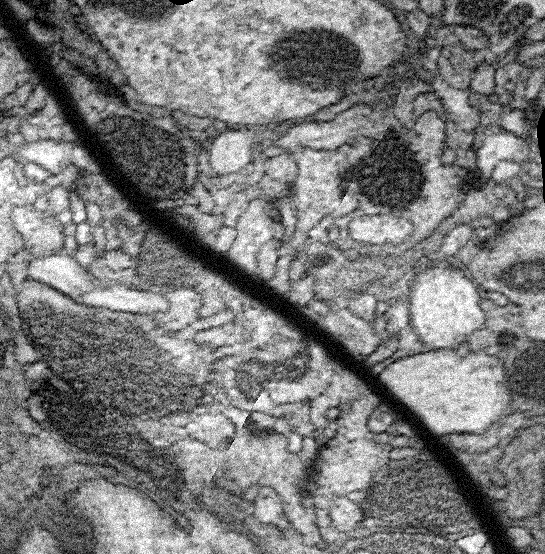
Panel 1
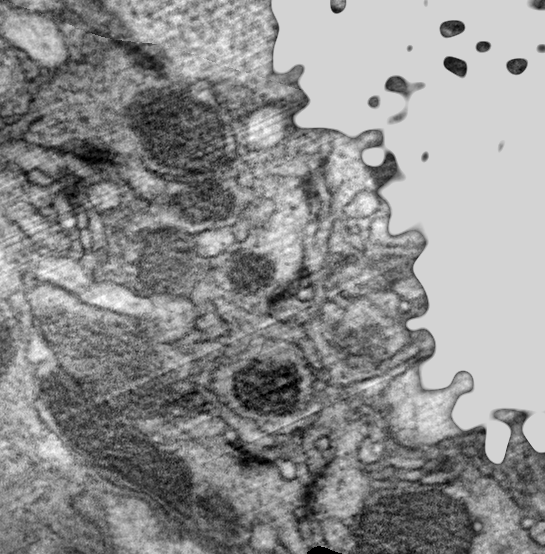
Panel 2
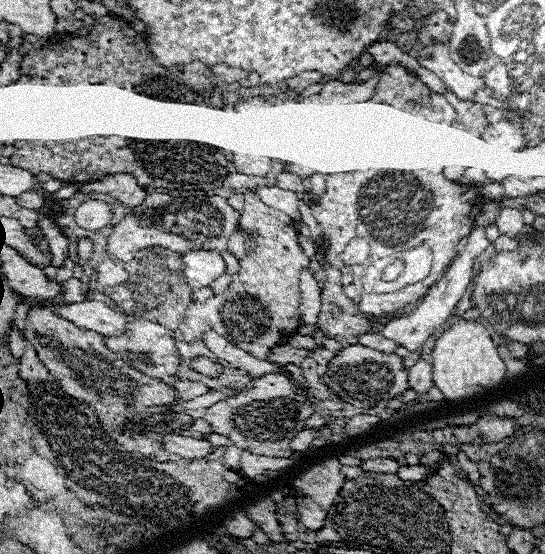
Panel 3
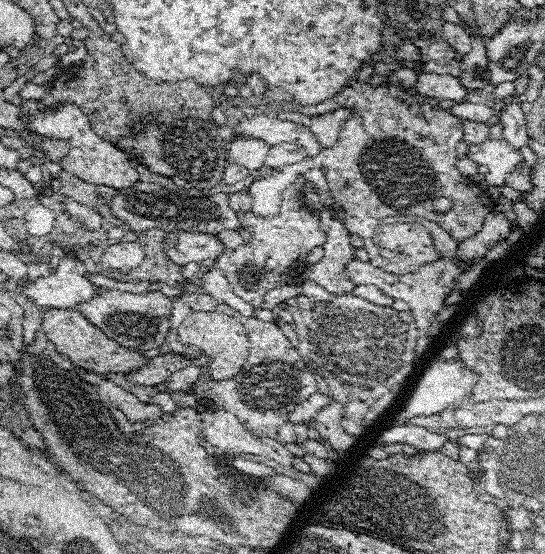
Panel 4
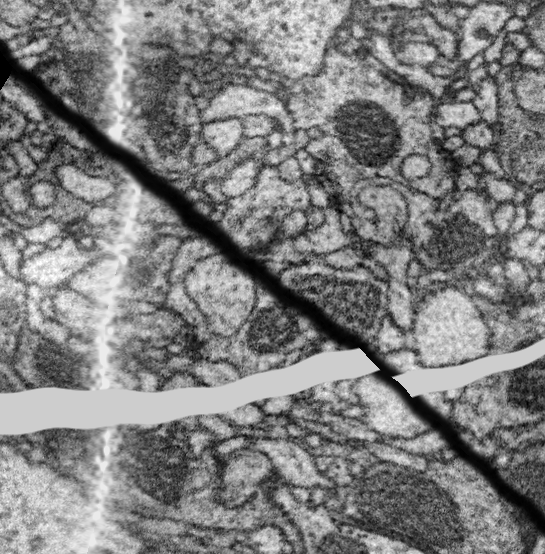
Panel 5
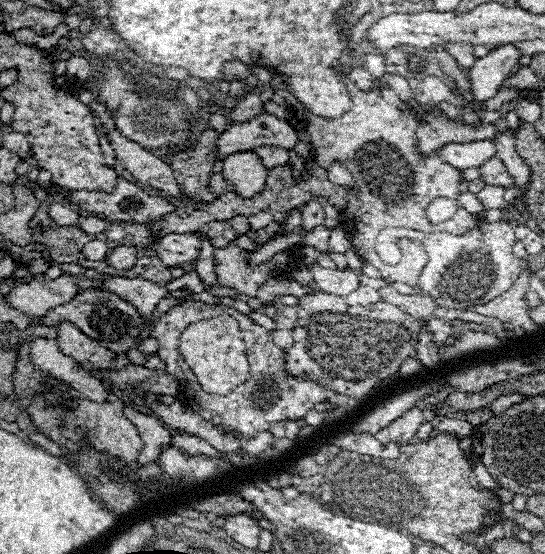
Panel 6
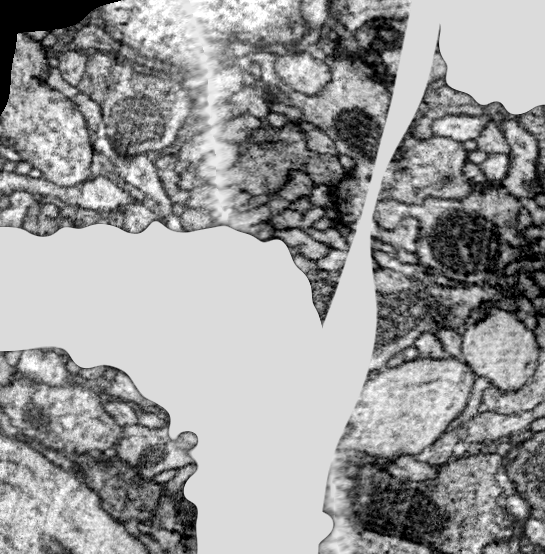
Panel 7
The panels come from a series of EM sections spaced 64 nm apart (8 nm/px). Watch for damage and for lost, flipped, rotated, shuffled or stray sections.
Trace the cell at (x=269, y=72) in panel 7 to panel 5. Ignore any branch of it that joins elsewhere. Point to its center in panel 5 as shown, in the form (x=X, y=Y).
(x=361, y=106)

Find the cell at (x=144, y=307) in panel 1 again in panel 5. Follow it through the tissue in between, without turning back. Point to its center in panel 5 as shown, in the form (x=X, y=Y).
(x=47, y=269)

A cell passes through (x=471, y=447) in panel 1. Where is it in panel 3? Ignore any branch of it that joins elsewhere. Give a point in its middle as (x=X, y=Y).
(x=492, y=429)

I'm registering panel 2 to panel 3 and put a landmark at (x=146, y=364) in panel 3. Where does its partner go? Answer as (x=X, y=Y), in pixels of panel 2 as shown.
(x=154, y=332)

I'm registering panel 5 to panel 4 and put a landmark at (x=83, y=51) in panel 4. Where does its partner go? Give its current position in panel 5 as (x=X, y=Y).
(x=58, y=41)

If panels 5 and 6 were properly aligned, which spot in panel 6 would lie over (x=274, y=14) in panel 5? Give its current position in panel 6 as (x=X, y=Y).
(x=290, y=45)

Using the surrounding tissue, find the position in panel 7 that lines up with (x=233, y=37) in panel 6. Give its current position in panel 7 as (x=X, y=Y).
(x=207, y=19)

